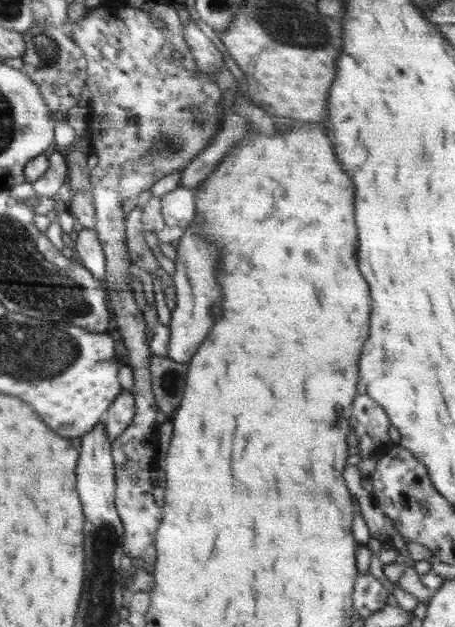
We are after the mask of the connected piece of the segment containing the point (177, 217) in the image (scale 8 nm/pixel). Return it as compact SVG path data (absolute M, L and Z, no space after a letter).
M178 186L161 197L161 215L167 227L182 227L195 220L195 190Z

